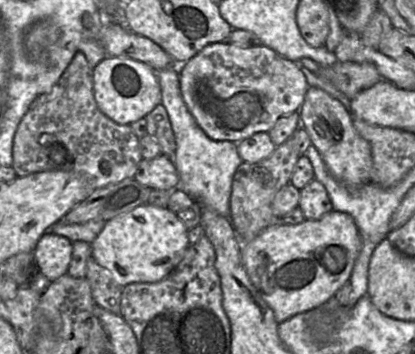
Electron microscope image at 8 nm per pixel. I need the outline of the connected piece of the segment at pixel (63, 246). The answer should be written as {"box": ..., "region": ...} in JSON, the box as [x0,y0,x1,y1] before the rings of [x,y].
{"box":[33,233,72,282],"region":[[[45,233],[33,251],[35,269],[48,282],[53,282],[68,272],[72,242],[66,237]]]}

